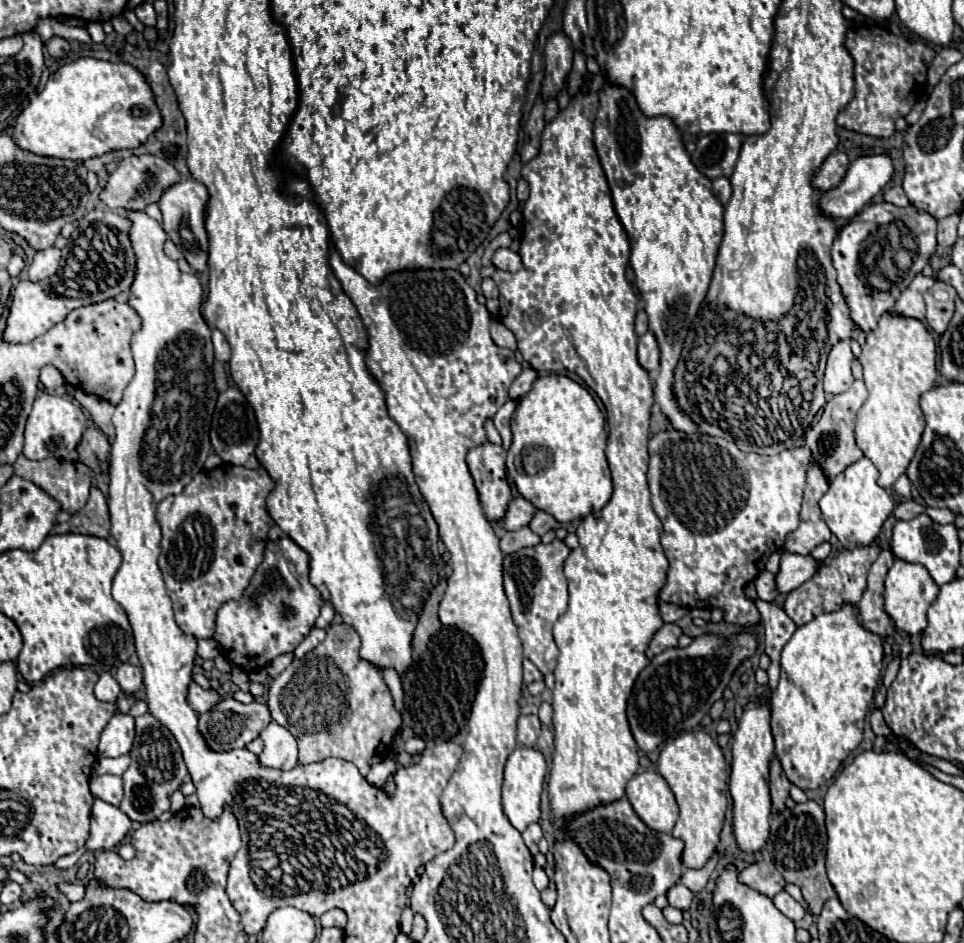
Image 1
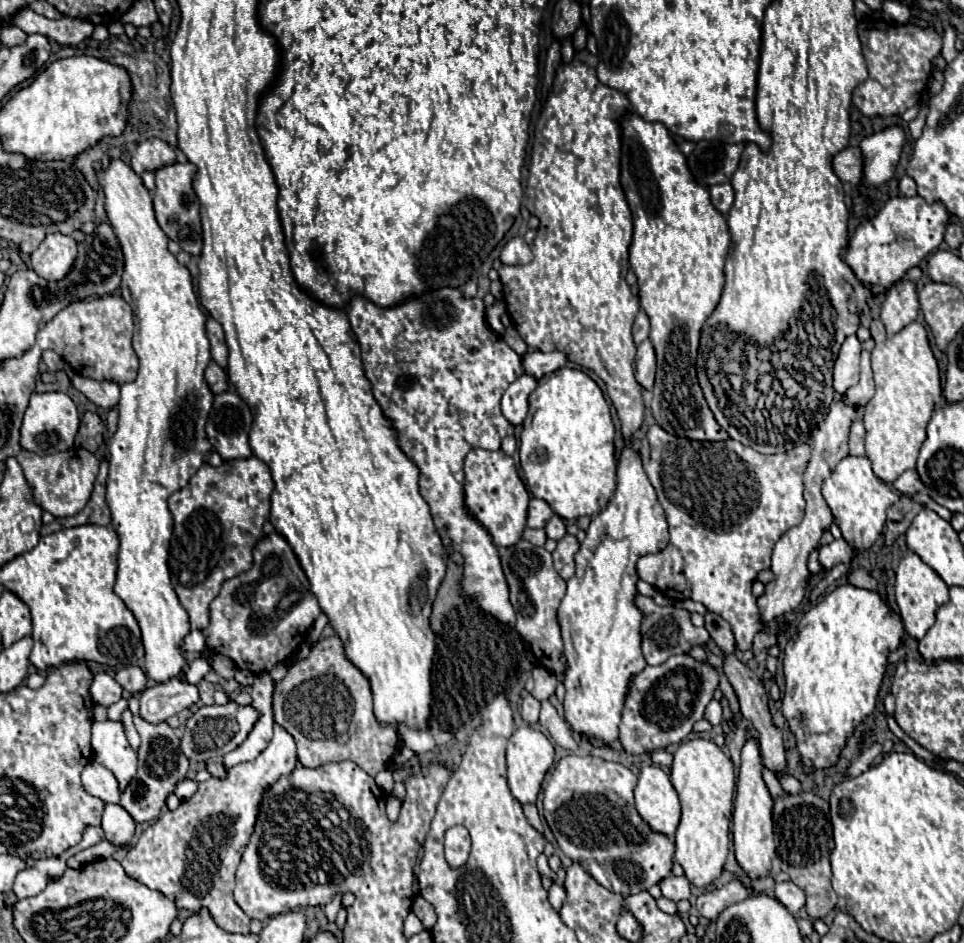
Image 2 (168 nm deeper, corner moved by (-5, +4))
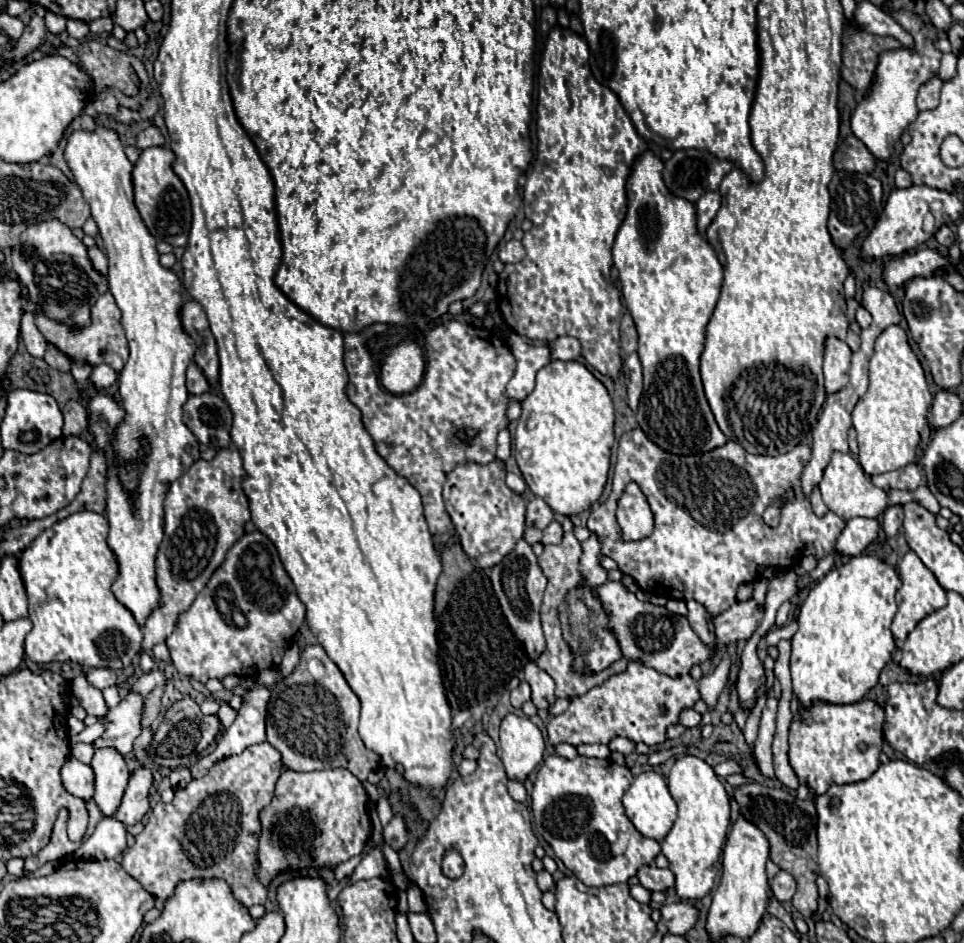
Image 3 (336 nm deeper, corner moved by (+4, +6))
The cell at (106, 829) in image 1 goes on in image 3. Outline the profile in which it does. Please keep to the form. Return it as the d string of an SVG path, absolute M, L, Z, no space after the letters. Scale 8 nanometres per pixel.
M102 818L94 834L74 852L82 860L118 858L126 848L126 826L116 818Z

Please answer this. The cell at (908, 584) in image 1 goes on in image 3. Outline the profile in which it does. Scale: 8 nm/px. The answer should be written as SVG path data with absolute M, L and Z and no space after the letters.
M910 550L902 562L898 564L898 572L900 572L900 578L902 578L902 586L900 590L896 592L896 604L898 604L898 610L894 620L892 620L892 634L894 634L895 639L904 640L907 638L908 634L916 628L916 624L928 616L930 612L946 606L946 590L938 584L936 576L924 566L924 562Z

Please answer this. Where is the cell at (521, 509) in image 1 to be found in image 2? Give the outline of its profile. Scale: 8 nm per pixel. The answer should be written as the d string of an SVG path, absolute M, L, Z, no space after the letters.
M531 498L529 510L527 510L527 528L543 528L551 516L553 516L553 510L545 500Z

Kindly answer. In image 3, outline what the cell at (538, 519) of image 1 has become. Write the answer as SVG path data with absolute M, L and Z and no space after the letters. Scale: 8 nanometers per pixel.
M554 520L554 522L544 530L542 544L558 544L558 542L562 542L562 536L564 536L564 530L562 530L560 522Z

